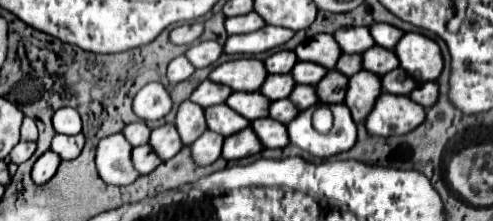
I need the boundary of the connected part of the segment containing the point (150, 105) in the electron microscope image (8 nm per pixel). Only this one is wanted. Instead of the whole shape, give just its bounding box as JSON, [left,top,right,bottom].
[133,82,171,120]

